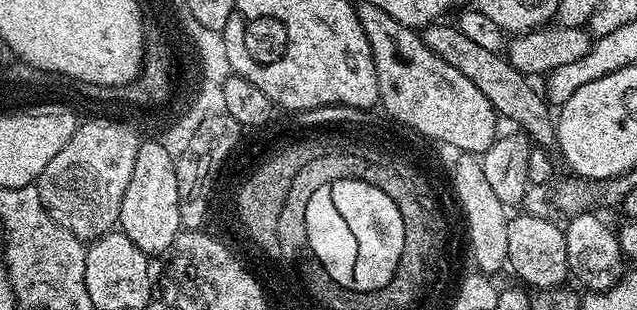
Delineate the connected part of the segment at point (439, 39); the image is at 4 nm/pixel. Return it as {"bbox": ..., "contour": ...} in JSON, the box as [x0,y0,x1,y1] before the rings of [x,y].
{"bbox":[422,23,557,146],"contour":[[[434,23],[422,30],[424,43],[431,52],[438,54],[445,63],[451,64],[461,75],[470,79],[483,95],[487,95],[494,111],[504,120],[506,117],[507,120],[514,121],[521,128],[518,130],[528,137],[534,146],[552,146],[557,140],[554,110],[542,94],[541,98],[536,93],[528,76],[515,69],[500,52],[485,49],[470,37],[466,37],[456,24],[441,24],[445,23]]]}

